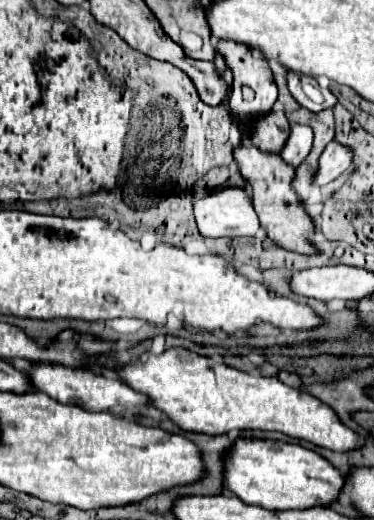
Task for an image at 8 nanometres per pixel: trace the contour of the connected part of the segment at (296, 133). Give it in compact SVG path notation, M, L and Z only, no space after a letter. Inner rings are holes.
M292 123L290 125L290 137L288 137L284 149L280 151L280 155L284 157L284 161L290 163L292 167L298 167L300 161L312 149L312 137L314 137L312 127L300 125L300 123Z

